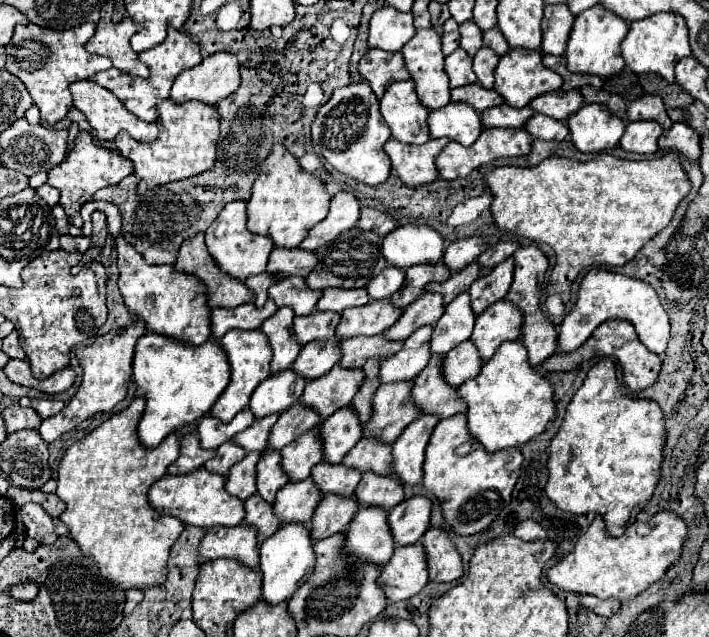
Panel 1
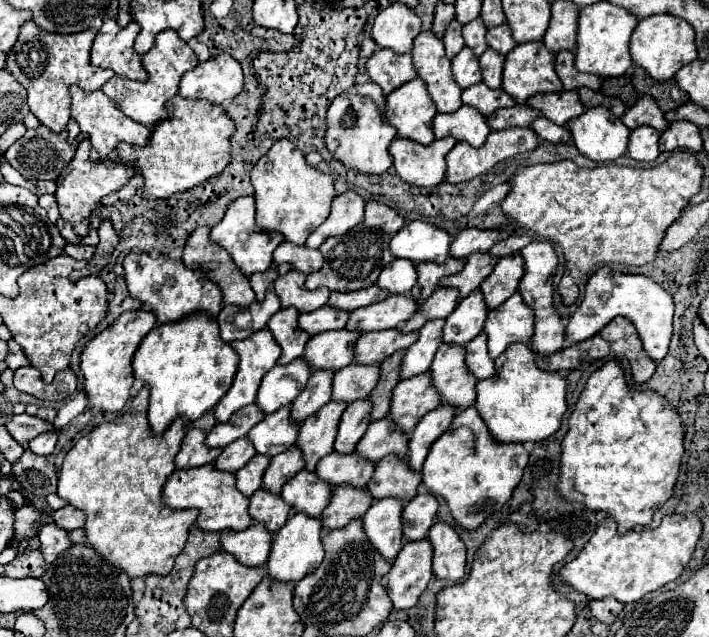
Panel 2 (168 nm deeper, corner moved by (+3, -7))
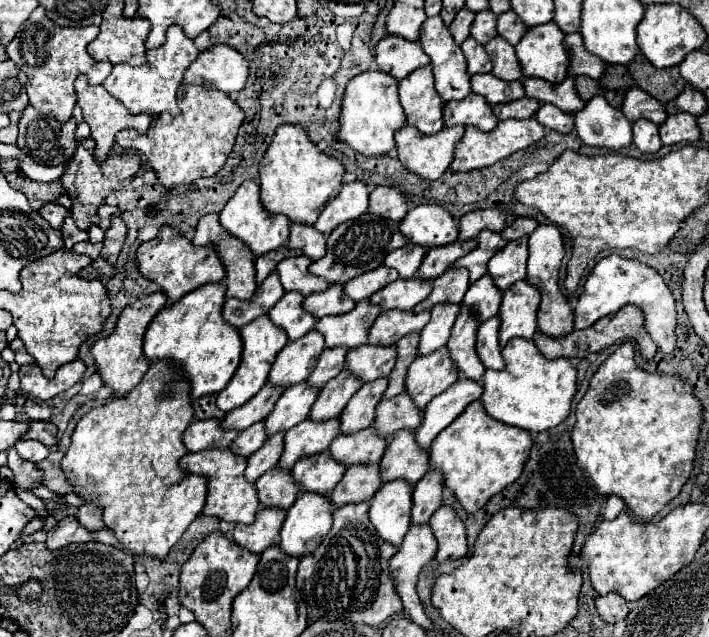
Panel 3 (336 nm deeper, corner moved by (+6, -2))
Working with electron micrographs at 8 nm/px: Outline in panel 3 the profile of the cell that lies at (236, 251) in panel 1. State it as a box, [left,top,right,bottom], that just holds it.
[221,180,291,256]

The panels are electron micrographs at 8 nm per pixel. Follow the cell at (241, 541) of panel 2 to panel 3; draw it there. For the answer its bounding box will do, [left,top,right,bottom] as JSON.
[233,508,285,554]

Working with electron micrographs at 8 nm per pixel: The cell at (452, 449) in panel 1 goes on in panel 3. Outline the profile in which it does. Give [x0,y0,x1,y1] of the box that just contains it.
[429,400,533,512]

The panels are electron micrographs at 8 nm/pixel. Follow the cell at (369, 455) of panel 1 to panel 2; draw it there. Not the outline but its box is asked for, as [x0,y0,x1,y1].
[356,417,408,463]

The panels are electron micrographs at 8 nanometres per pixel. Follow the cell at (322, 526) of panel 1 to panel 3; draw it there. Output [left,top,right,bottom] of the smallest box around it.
[331,464,381,506]

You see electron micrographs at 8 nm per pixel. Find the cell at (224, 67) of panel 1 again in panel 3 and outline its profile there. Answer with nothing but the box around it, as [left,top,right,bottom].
[183,44,249,94]

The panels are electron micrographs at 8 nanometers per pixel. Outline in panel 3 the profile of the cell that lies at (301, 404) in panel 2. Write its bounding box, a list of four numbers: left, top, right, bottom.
[307,346,347,388]

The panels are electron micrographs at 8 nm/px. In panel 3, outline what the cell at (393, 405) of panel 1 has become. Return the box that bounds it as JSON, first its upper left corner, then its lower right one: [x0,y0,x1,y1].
[407,346,459,408]

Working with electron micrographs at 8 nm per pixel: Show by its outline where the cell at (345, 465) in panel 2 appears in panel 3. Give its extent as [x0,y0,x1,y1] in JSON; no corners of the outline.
[329,426,387,466]

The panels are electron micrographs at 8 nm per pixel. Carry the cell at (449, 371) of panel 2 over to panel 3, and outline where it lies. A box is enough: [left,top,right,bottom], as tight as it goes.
[447,308,485,380]

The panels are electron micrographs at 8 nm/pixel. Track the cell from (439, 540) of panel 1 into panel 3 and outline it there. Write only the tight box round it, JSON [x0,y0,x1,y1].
[429,506,467,560]

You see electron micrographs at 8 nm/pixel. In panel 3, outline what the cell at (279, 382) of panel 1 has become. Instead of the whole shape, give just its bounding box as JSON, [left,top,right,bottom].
[269,330,325,386]

